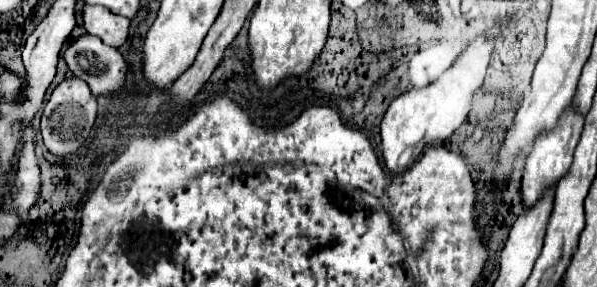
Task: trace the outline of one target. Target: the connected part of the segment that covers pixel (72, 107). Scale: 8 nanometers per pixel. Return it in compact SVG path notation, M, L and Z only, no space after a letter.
M79 78L63 80L53 90L49 102L45 104L45 112L41 116L41 136L47 150L55 156L69 156L77 152L89 138L95 118L97 118L97 98L91 94L89 86Z

